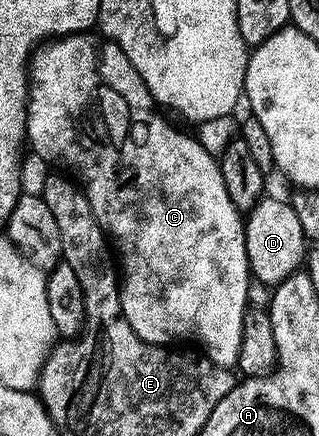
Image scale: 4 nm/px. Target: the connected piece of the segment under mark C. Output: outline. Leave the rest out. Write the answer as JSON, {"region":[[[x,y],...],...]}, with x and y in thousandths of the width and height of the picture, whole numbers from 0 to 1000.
{"region":[[[282,73],[213,78],[204,87],[147,94],[129,110],[110,115],[97,131],[82,227],[82,312],[91,342],[107,342],[144,372],[194,372],[191,388],[229,401],[270,438],[288,486],[323,528],[361,557],[373,555],[364,573],[376,585],[389,626],[376,638],[370,697],[376,718],[401,734],[414,761],[426,761],[439,780],[480,794],[530,796],[545,789],[533,784],[583,784],[592,775],[608,784],[636,784],[646,791],[639,796],[646,819],[693,839],[734,844],[743,842],[752,817],[755,771],[765,764],[765,734],[777,709],[771,690],[784,683],[784,651],[790,654],[777,578],[768,573],[765,500],[727,468],[715,450],[715,431],[702,431],[702,404],[687,365],[636,339],[618,314],[596,310],[592,317],[589,310],[567,307],[564,300],[530,289],[492,257],[498,259],[483,222],[464,211],[451,183],[426,165],[426,156],[414,156],[401,128],[389,128],[389,119],[361,96],[323,94],[307,83],[292,87]]]}

